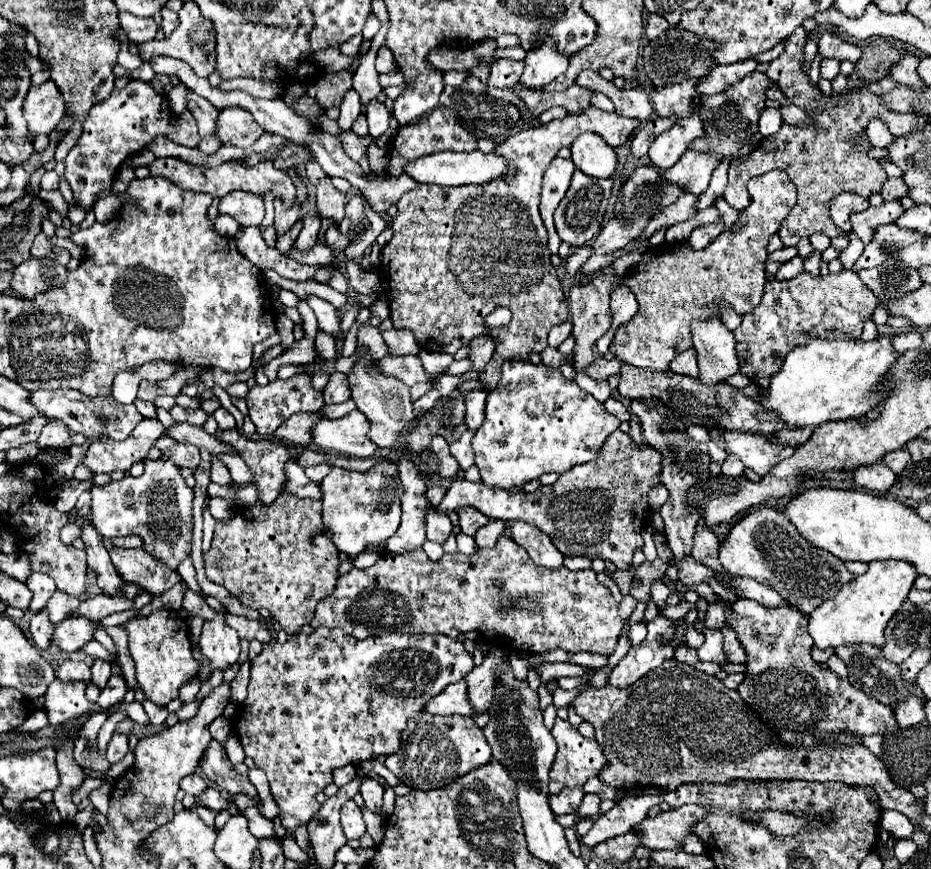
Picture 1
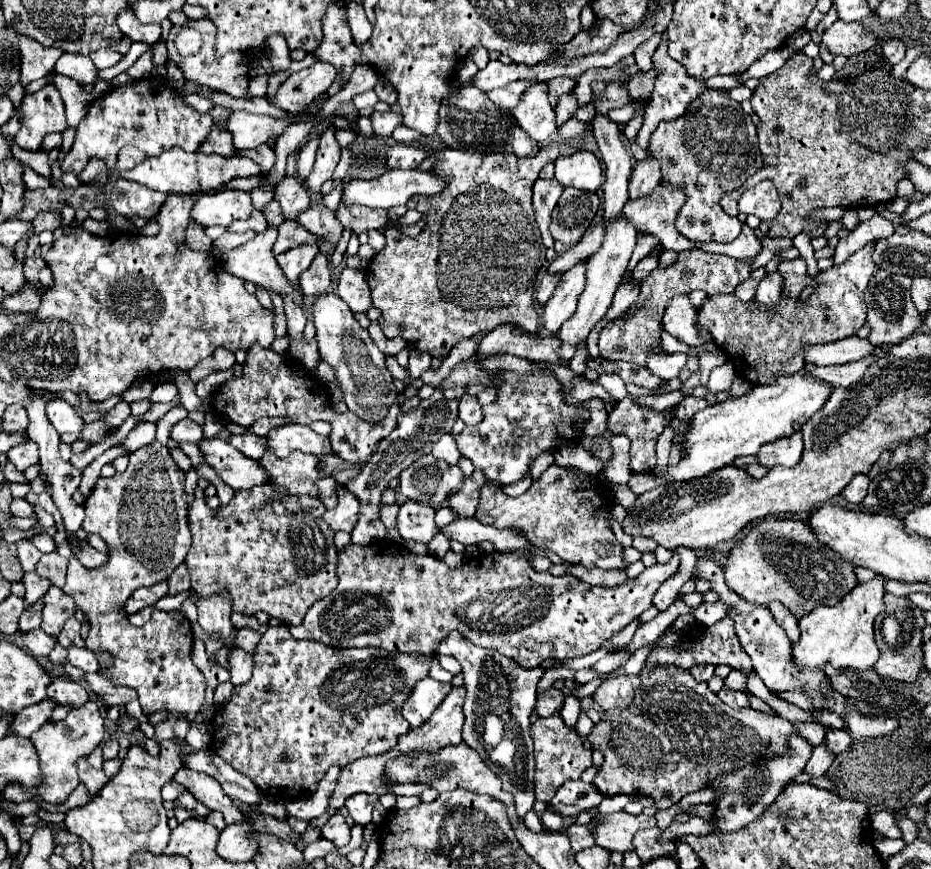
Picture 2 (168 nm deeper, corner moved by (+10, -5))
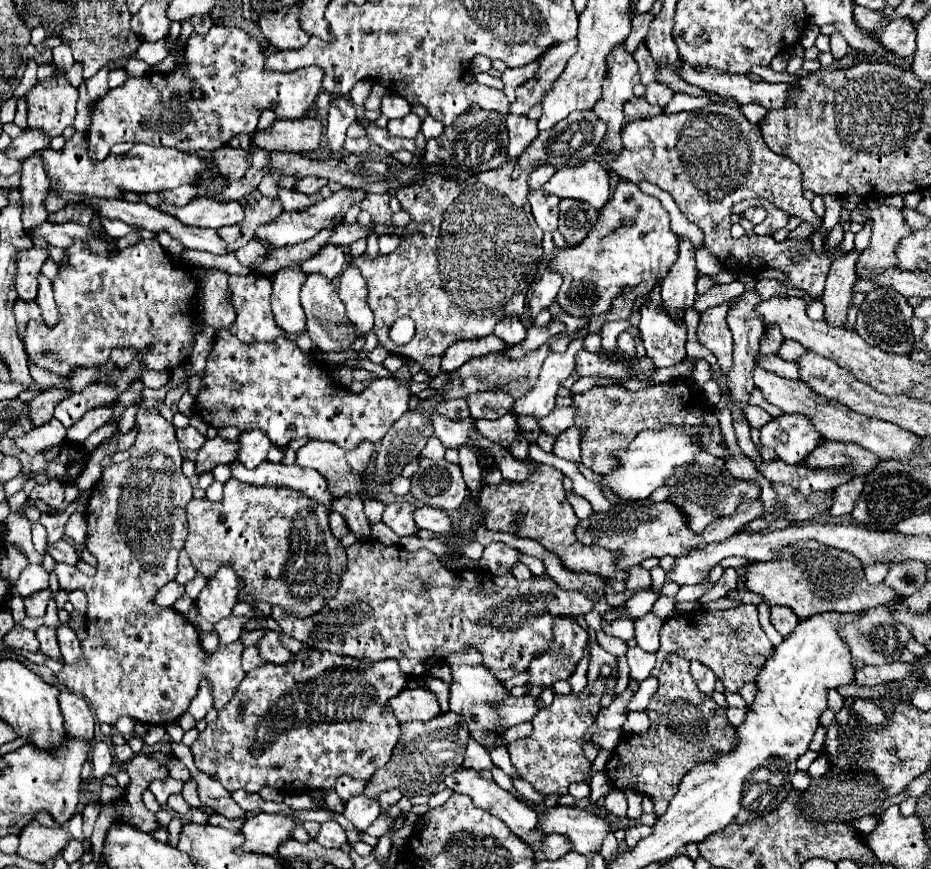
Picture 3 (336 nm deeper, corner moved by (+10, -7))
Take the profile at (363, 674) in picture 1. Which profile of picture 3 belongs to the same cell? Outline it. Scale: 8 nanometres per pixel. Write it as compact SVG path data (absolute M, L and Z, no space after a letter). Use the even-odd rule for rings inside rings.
M306 648L298 654L292 656L292 660L288 660L286 664L274 664L274 662L266 662L264 666L258 666L254 668L252 672L246 674L246 678L242 680L242 684L236 688L236 694L234 698L218 712L218 718L214 722L210 722L206 726L204 732L200 732L198 740L192 744L192 754L194 754L194 762L198 766L198 770L206 772L208 776L216 778L228 792L234 792L234 790L248 790L248 792L260 792L264 786L272 786L272 788L278 788L282 792L288 792L288 794L298 794L298 792L308 792L308 790L318 790L318 788L334 788L336 784L336 778L346 774L350 778L358 778L358 780L368 780L378 768L382 768L390 756L392 756L392 750L400 738L400 722L396 720L394 712L388 710L388 700L398 696L398 692L402 692L406 688L406 674L402 674L400 670L396 672L388 660L382 662L382 664L372 664L372 670L374 672L364 672L364 670L356 670L356 668L346 668L346 666L338 666L334 660L342 660L342 656L334 656L330 652L318 652L316 648Z

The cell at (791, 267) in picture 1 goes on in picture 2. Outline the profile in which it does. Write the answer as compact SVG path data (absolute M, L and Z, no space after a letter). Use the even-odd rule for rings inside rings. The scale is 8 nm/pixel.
M772 272L772 274L768 274L768 276L758 284L758 290L756 290L756 294L754 294L752 300L758 302L760 308L766 308L766 310L776 308L778 304L774 304L774 302L780 300L780 286L782 286L780 274L778 274L778 272Z

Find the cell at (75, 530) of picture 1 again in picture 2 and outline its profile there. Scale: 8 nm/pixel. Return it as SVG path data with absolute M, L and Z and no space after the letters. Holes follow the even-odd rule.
M45 533L34 536L32 538L32 544L34 544L42 554L50 554L50 552L56 550L54 538Z

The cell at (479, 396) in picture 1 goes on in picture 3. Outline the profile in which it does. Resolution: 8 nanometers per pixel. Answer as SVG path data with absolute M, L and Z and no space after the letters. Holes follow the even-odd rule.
M482 392L482 394L468 396L466 402L468 402L472 418L496 420L496 418L508 414L508 410L514 404L514 398L504 392Z

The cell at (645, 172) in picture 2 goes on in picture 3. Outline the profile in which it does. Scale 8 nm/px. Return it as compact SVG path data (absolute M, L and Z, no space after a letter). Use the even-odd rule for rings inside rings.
M622 180L614 190L612 200L606 204L606 208L600 210L598 224L594 224L586 240L582 240L582 244L574 248L556 252L556 256L550 260L550 266L558 270L564 278L556 300L564 308L564 312L568 312L570 316L592 318L612 306L612 300L620 294L620 288L624 284L636 286L642 280L662 278L666 276L666 272L670 270L670 264L674 264L676 258L678 258L678 236L670 230L668 212L662 208L662 204L656 198L644 194L638 188L638 184Z

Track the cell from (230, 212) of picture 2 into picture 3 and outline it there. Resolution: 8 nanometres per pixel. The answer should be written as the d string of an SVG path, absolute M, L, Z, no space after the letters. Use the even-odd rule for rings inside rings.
M194 198L182 208L160 204L160 210L166 214L172 214L182 224L198 226L198 228L214 228L214 230L224 228L224 226L234 226L244 216L240 202L236 200L216 202L212 198Z

